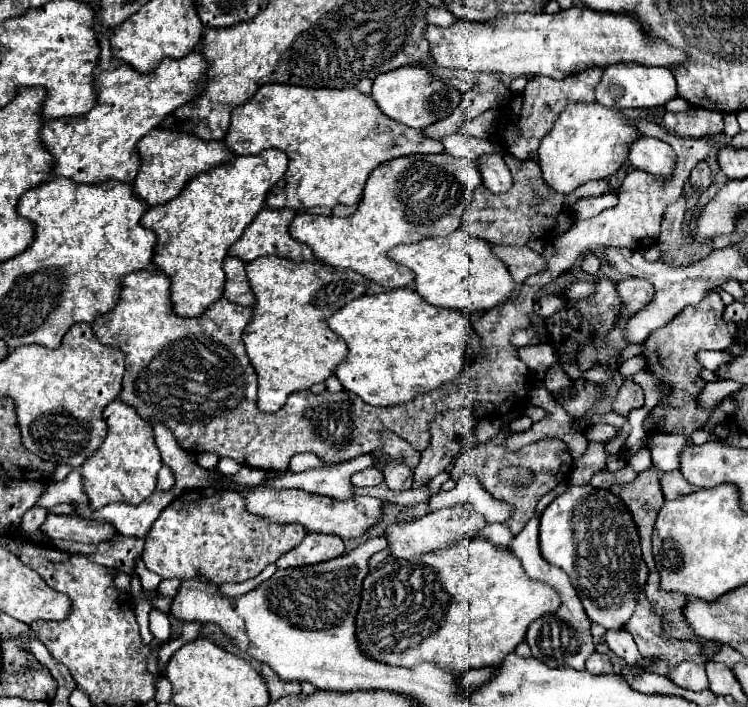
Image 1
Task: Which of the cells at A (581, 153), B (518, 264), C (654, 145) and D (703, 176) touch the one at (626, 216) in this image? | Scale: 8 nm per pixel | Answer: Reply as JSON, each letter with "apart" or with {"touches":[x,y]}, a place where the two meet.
{"A":{"touches":[635,126]},"B":{"touches":[539,271]},"C":{"touches":[673,152]},"D":{"touches":[693,168]}}

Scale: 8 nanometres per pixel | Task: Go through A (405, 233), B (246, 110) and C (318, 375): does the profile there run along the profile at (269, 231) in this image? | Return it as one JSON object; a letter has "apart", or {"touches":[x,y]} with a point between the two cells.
{"A":{"touches":[298,240]},"B":{"touches":[282,208]},"C":{"touches":[279,256]}}

